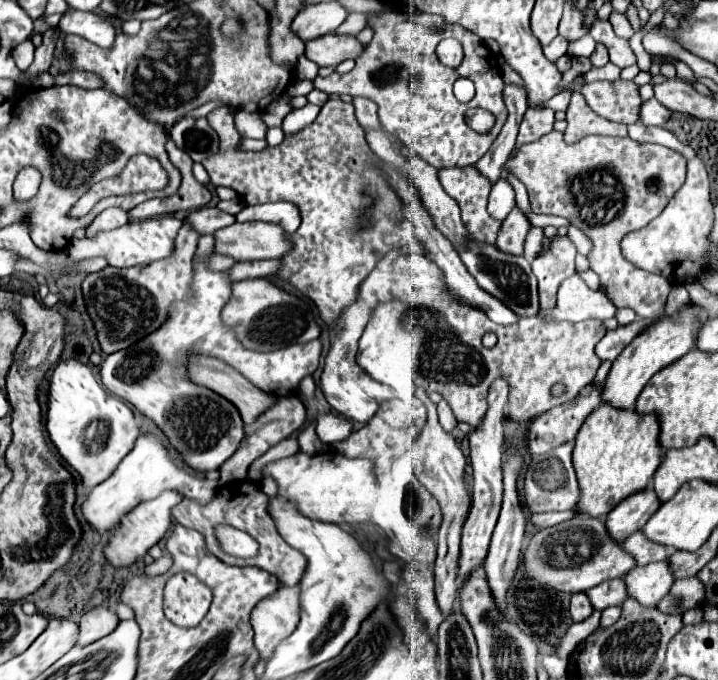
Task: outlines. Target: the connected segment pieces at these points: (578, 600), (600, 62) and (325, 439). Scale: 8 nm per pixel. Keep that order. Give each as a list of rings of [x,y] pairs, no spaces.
[[[577,593],[571,597],[571,619],[573,621],[585,621],[593,613],[593,607],[585,593]]]
[[[597,45],[597,49],[593,51],[593,55],[589,59],[591,59],[593,67],[603,67],[609,61],[609,53],[607,53],[605,45]]]
[[[324,414],[317,418],[316,433],[323,443],[334,444],[353,433],[353,423],[341,415]]]

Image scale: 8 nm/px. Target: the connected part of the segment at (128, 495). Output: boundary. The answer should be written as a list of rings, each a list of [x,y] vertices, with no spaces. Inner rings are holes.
[[[141,435],[135,441],[135,447],[117,465],[113,475],[89,491],[87,499],[79,505],[79,521],[87,523],[93,531],[103,535],[103,533],[111,531],[121,521],[121,517],[125,513],[129,513],[133,507],[137,507],[143,501],[155,499],[165,489],[175,489],[177,493],[181,493],[187,499],[201,501],[201,505],[205,501],[211,501],[213,493],[215,493],[213,483],[209,483],[205,479],[199,479],[199,477],[191,475],[183,465],[177,465],[169,457],[165,445],[157,437]]]

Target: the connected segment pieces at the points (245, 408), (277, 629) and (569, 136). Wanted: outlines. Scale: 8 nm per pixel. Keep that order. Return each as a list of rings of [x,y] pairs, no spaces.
[[[193,355],[189,357],[189,379],[197,385],[205,385],[207,389],[213,389],[217,395],[225,397],[227,401],[233,401],[233,405],[239,409],[241,413],[241,419],[243,423],[253,423],[265,409],[269,409],[273,405],[273,395],[267,395],[265,391],[257,389],[255,385],[249,385],[249,381],[237,373],[233,367],[225,365],[223,361],[219,359],[213,359],[213,357],[205,357],[205,355]]]
[[[299,585],[279,587],[273,595],[257,603],[251,613],[254,645],[263,661],[273,657],[273,649],[293,633],[299,621]]]
[[[573,91],[573,101],[567,109],[567,129],[564,132],[565,143],[577,143],[581,137],[587,135],[613,135],[613,137],[627,137],[627,125],[607,121],[589,109],[585,97],[579,91]]]

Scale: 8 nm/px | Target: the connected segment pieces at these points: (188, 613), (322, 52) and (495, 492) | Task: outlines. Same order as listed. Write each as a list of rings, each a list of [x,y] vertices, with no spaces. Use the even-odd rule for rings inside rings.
[[[173,575],[163,593],[163,611],[179,627],[195,627],[211,605],[211,591],[193,575]]]
[[[325,35],[305,43],[305,57],[319,67],[335,67],[345,59],[355,59],[363,51],[363,45],[355,37]]]
[[[503,379],[493,381],[489,389],[489,411],[481,423],[479,429],[475,429],[469,435],[471,445],[471,465],[473,465],[473,505],[469,511],[469,517],[463,527],[463,539],[461,539],[461,559],[459,559],[459,581],[463,583],[469,573],[479,567],[485,561],[485,555],[489,551],[491,533],[495,529],[501,499],[503,499],[503,473],[501,473],[501,455],[503,455],[503,409],[507,403],[509,385]]]

